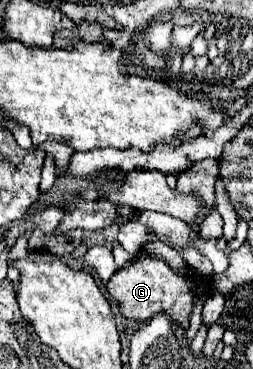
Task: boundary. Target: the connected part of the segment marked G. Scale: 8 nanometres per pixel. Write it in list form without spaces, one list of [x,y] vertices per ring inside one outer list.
[[[140,250],[130,266],[120,268],[114,272],[114,276],[106,284],[108,294],[112,300],[118,304],[120,312],[124,318],[132,322],[146,322],[154,314],[168,314],[172,322],[188,330],[190,326],[190,314],[194,310],[194,298],[196,298],[196,288],[210,288],[210,278],[204,278],[202,274],[194,272],[192,268],[186,268],[184,272],[168,268],[168,264],[154,256],[148,254],[146,250]]]

